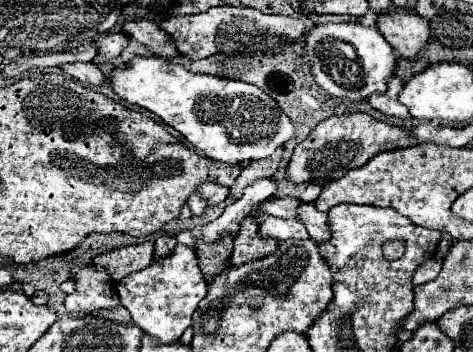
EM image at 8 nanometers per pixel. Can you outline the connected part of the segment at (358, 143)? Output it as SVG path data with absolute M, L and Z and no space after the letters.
M355 113L355 115L341 115L341 117L331 117L327 121L321 121L313 133L295 147L293 157L287 165L287 181L293 185L299 183L317 183L317 185L327 185L327 181L343 177L349 169L363 167L369 159L383 151L393 151L399 147L411 147L417 141L401 131L399 127L387 125L383 121L373 119L367 113Z

